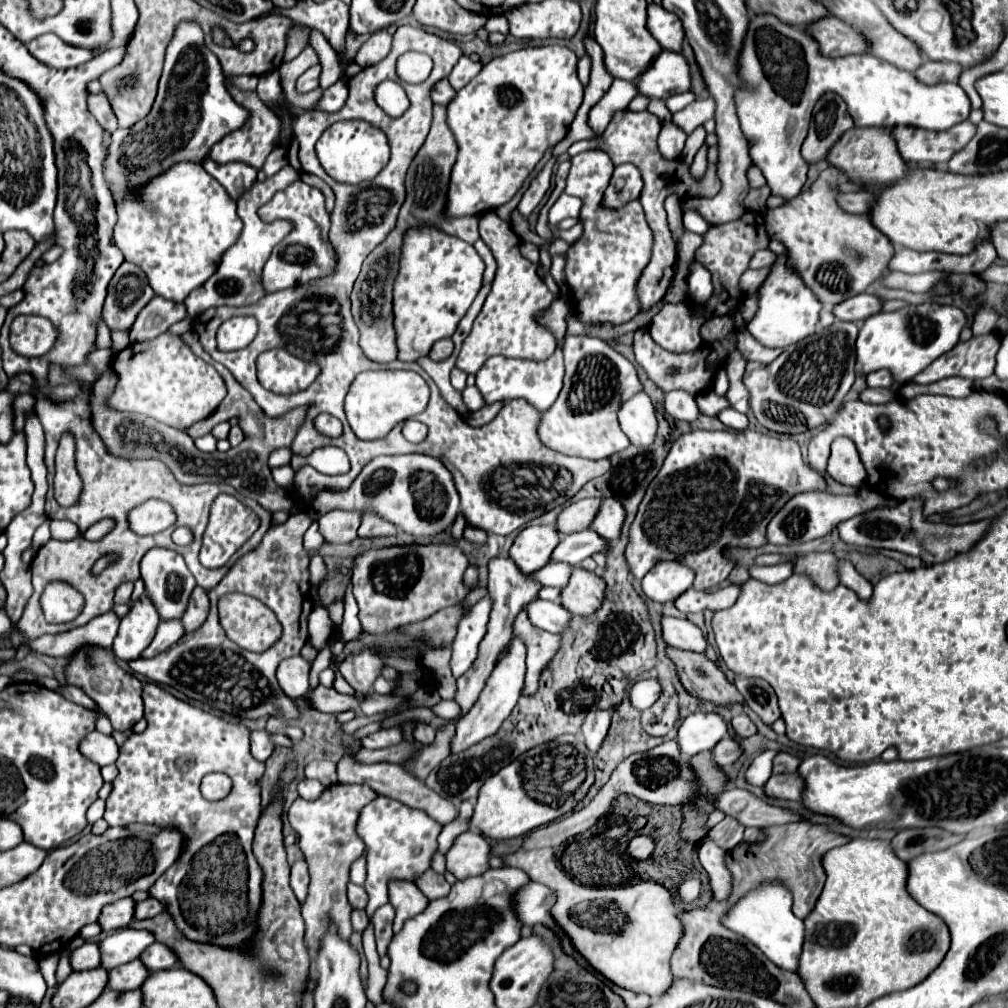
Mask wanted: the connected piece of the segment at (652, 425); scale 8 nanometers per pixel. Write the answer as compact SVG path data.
M640 391L632 399L624 401L618 409L618 423L620 429L628 435L632 445L638 447L652 445L658 421L650 397L644 391Z

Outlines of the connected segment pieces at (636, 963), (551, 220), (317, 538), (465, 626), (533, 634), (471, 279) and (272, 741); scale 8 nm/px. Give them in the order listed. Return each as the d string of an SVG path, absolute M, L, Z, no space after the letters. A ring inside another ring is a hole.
M552 849L516 851L502 857L504 867L522 869L530 881L550 887L556 903L550 909L556 925L570 937L572 947L614 985L658 997L672 985L670 953L680 939L674 893L664 885L644 881L630 887L584 887L574 883L554 857Z
M562 193L558 197L558 201L552 205L550 213L548 213L548 225L554 227L556 223L560 223L566 217L578 217L580 215L580 207L582 207L582 203L576 197L570 197L570 195Z
M314 519L314 521L312 521L312 525L308 527L306 535L304 535L304 547L306 547L306 551L314 553L314 551L318 551L318 549L320 549L320 545L322 545L322 543L324 543L324 537L320 535L320 531L318 531L318 521Z
M486 595L476 605L472 605L468 609L468 613L460 619L458 633L456 633L456 639L454 639L452 661L450 661L450 669L452 669L452 675L456 679L476 659L478 643L480 643L480 639L482 639L482 635L486 631L490 611L492 611L492 599L490 599L490 595Z
M524 609L516 617L514 635L520 635L526 641L526 647L528 647L528 657L526 657L528 671L526 671L526 685L524 685L522 693L532 695L538 687L540 671L552 661L552 655L556 653L556 647L560 647L560 637L532 627L528 623L528 615L524 615Z
M426 225L410 227L404 233L392 303L400 361L416 361L428 355L438 339L452 337L458 321L466 315L470 303L480 291L482 273L484 263L473 245L444 239L440 229Z
M252 731L250 747L252 755L258 761L266 761L276 747L290 747L292 741L284 733L270 733L270 731Z

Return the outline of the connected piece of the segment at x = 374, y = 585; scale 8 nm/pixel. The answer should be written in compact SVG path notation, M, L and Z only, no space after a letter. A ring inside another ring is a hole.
M428 543L428 545L394 545L368 549L354 559L352 583L354 597L360 607L364 631L382 633L400 625L428 619L436 611L456 605L468 593L462 585L462 575L468 559L458 545ZM420 563L420 573L418 573Z

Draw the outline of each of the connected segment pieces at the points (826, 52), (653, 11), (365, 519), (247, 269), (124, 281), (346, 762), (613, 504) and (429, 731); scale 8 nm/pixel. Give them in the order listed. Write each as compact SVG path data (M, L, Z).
M828 15L824 19L818 19L804 27L808 35L818 43L820 53L824 57L842 57L850 53L866 53L864 43L860 43L860 35L852 31L846 23L840 23L840 19Z
M656 3L648 5L648 31L662 49L680 53L684 39L682 23L676 15L672 15L670 11L662 11L662 7Z
M364 511L362 513L362 525L358 529L360 537L376 537L376 535L394 535L396 527L392 523L388 523L386 519L378 517L372 511Z
M284 167L280 169L274 177L266 177L262 181L256 181L252 185L252 189L248 193L242 195L242 199L238 199L237 213L244 223L242 233L235 245L231 246L223 255L220 265L216 273L210 277L196 291L192 291L192 295L188 295L188 301L184 301L184 305L188 305L188 315L190 317L198 317L202 311L206 311L208 307L220 307L220 305L252 305L256 303L256 299L264 297L264 291L260 291L260 271L272 251L272 247L276 243L280 243L280 239L284 239L284 235L288 233L288 225L274 225L274 223L264 223L258 219L258 207L262 207L264 203L268 203L268 199L272 199L272 195L280 189L284 189L288 183L298 179L298 171L292 167Z
M124 261L108 285L108 297L102 311L108 329L128 331L152 297L154 291L148 285L146 273L138 265Z
M348 753L346 757L342 757L342 761L338 763L338 781L340 783L368 783L372 791L376 791L378 795L386 795L390 799L396 799L412 809L420 809L426 815L430 815L434 821L446 825L450 821L456 819L458 809L455 807L454 801L450 797L443 797L434 793L432 789L428 789L420 779L416 779L412 773L408 773L406 769L402 769L402 765L390 765L390 763L374 763L374 765L362 765L362 763L354 763L352 753Z
M608 497L608 499L602 499L600 509L598 509L590 529L594 529L594 533L598 533L604 541L612 543L618 539L622 523L624 523L624 507L620 507L618 499Z
M418 723L414 729L414 739L420 741L422 745L430 745L434 741L434 735L436 735L436 731L428 723Z

